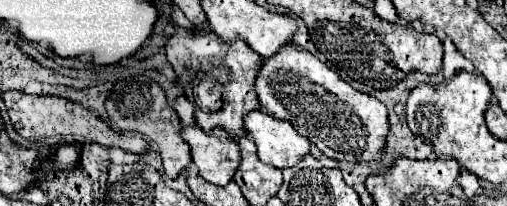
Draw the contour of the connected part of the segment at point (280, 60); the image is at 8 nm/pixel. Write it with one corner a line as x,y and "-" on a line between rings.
282,45
270,61
262,61
254,81
258,101
266,113
286,119
324,155
340,161
378,159
388,135
388,111
382,101
350,87
304,47

